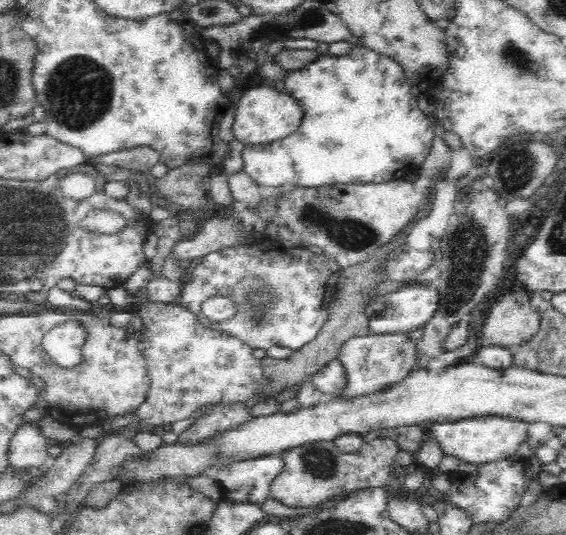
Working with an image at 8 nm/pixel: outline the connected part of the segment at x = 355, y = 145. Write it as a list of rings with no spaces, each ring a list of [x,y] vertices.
[[[353,45],[352,48],[345,54],[339,57],[333,57],[328,54],[321,55],[316,60],[306,63],[299,69],[291,70],[286,73],[284,78],[285,92],[288,93],[296,103],[300,105],[300,109],[303,112],[303,119],[298,127],[298,130],[294,131],[294,134],[286,138],[278,140],[278,142],[272,142],[272,144],[264,147],[248,146],[242,150],[244,157],[244,172],[257,184],[264,186],[276,186],[278,188],[284,187],[289,189],[293,186],[301,186],[304,188],[318,188],[324,185],[347,185],[347,184],[370,184],[386,182],[390,179],[404,179],[412,173],[416,173],[422,164],[424,158],[432,144],[434,144],[434,122],[424,115],[420,109],[418,109],[417,99],[411,90],[411,86],[406,80],[402,65],[396,62],[393,58],[390,58],[376,50],[366,48],[362,45]]]

